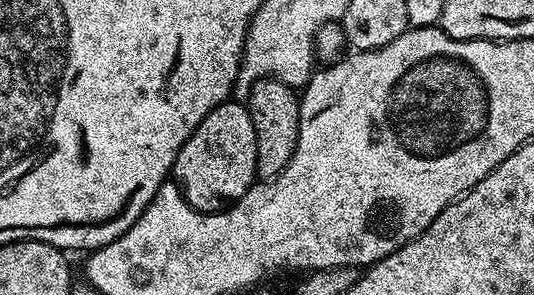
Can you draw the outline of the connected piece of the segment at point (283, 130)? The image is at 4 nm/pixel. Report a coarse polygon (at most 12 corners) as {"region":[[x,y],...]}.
{"region":[[258,80],[245,103],[263,182],[283,173],[297,146],[299,96]]}

